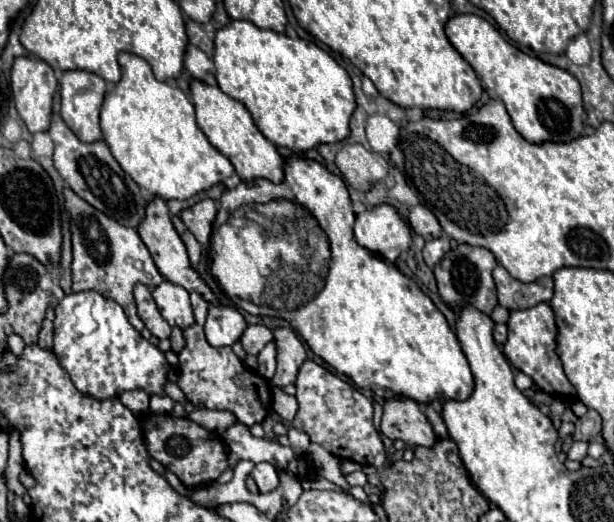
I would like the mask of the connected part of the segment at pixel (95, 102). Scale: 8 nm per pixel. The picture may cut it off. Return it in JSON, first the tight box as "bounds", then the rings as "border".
{"bounds":[59,70,107,140],"border":[[[67,70],[59,80],[61,116],[79,140],[99,140],[99,110],[107,82],[87,70]]]}

